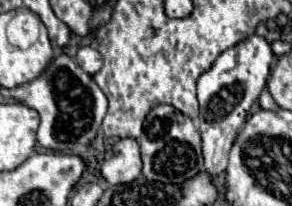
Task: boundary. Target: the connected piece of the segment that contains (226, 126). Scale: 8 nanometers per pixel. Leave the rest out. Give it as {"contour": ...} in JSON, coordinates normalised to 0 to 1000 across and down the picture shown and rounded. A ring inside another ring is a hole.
{"contour":[[[849,175],[815,204],[801,233],[760,252],[726,330],[685,369],[678,388],[678,495],[685,495],[685,650],[692,650],[692,728],[705,777],[705,845],[733,874],[747,864],[781,796],[788,709],[829,621],[863,505],[884,485],[884,456],[911,417],[911,379],[925,359],[925,311],[938,291],[938,252],[911,184]]]}

